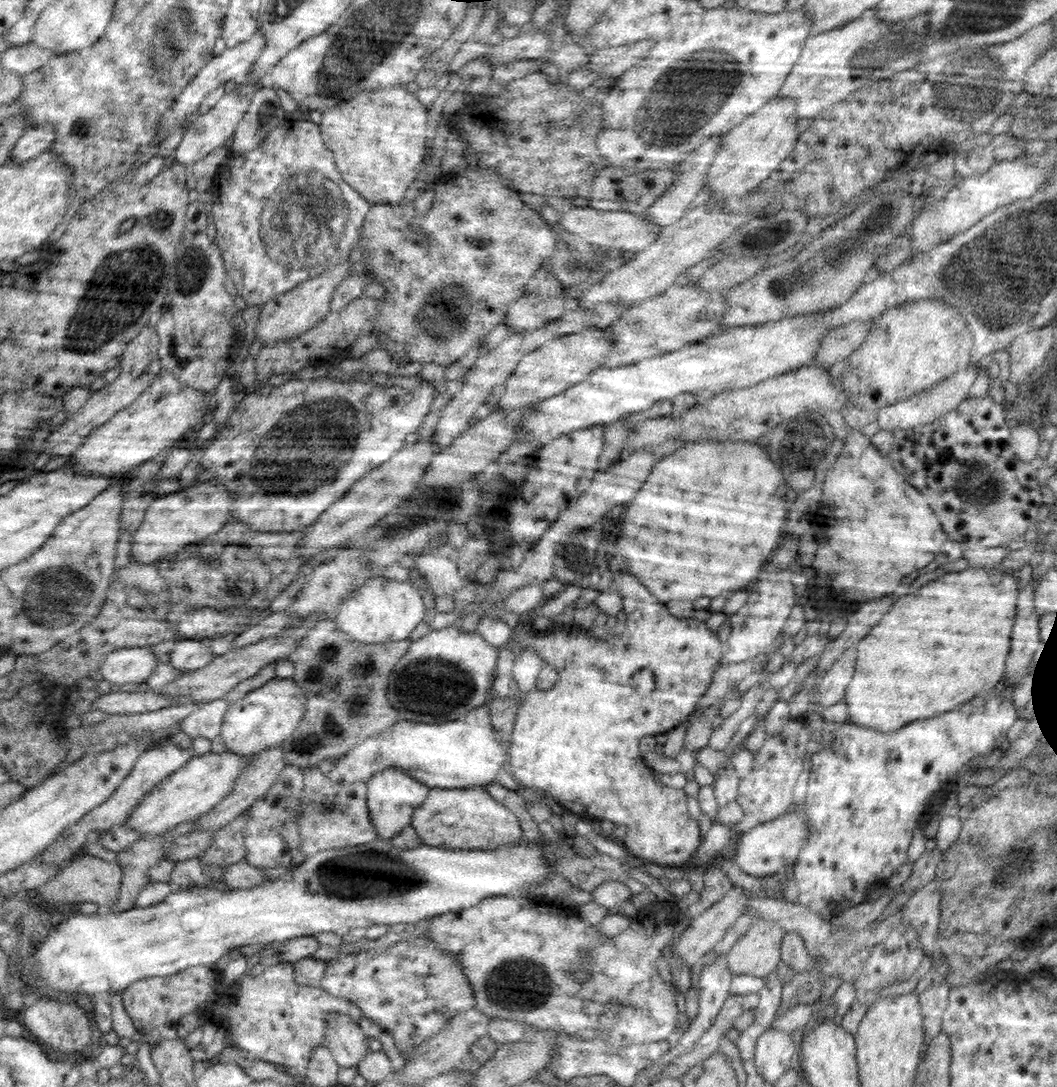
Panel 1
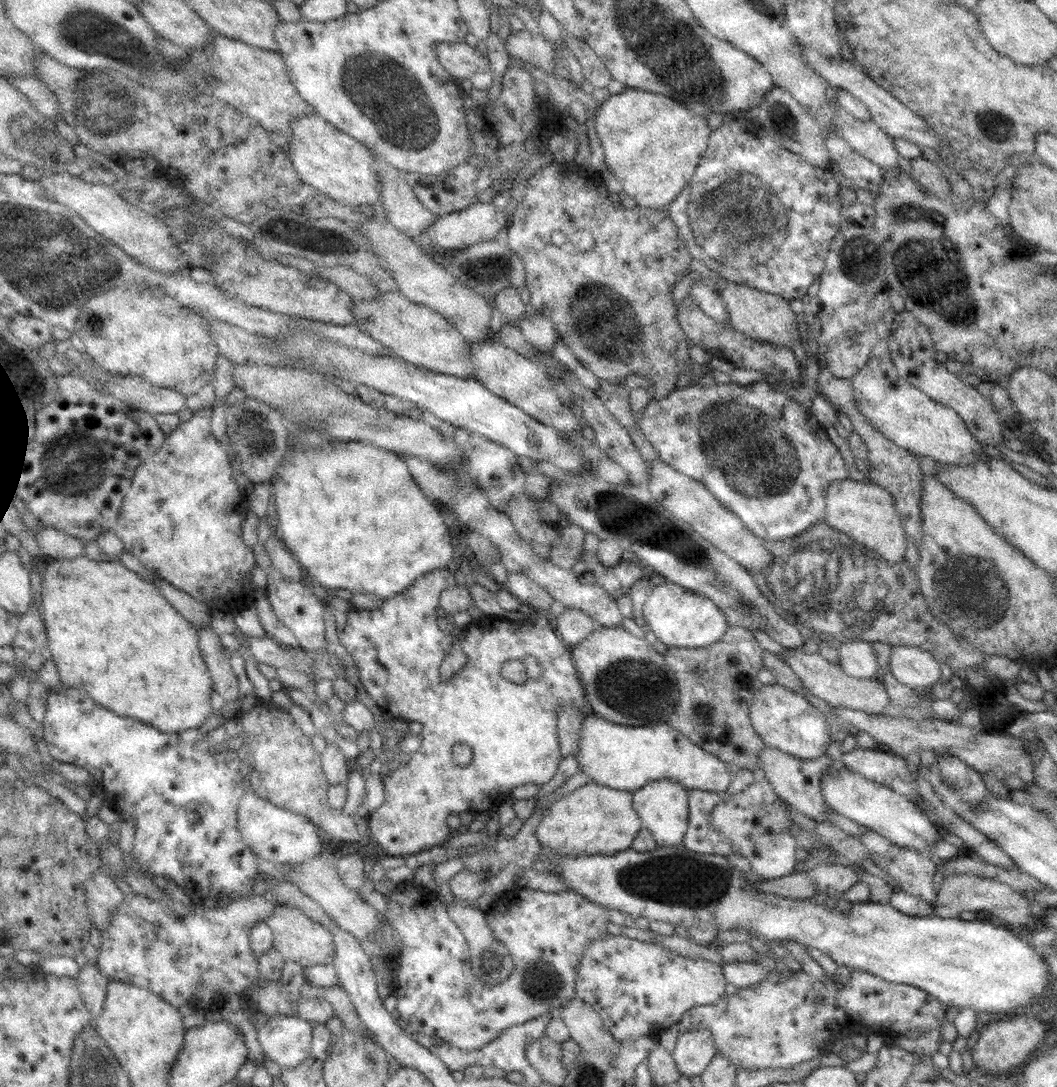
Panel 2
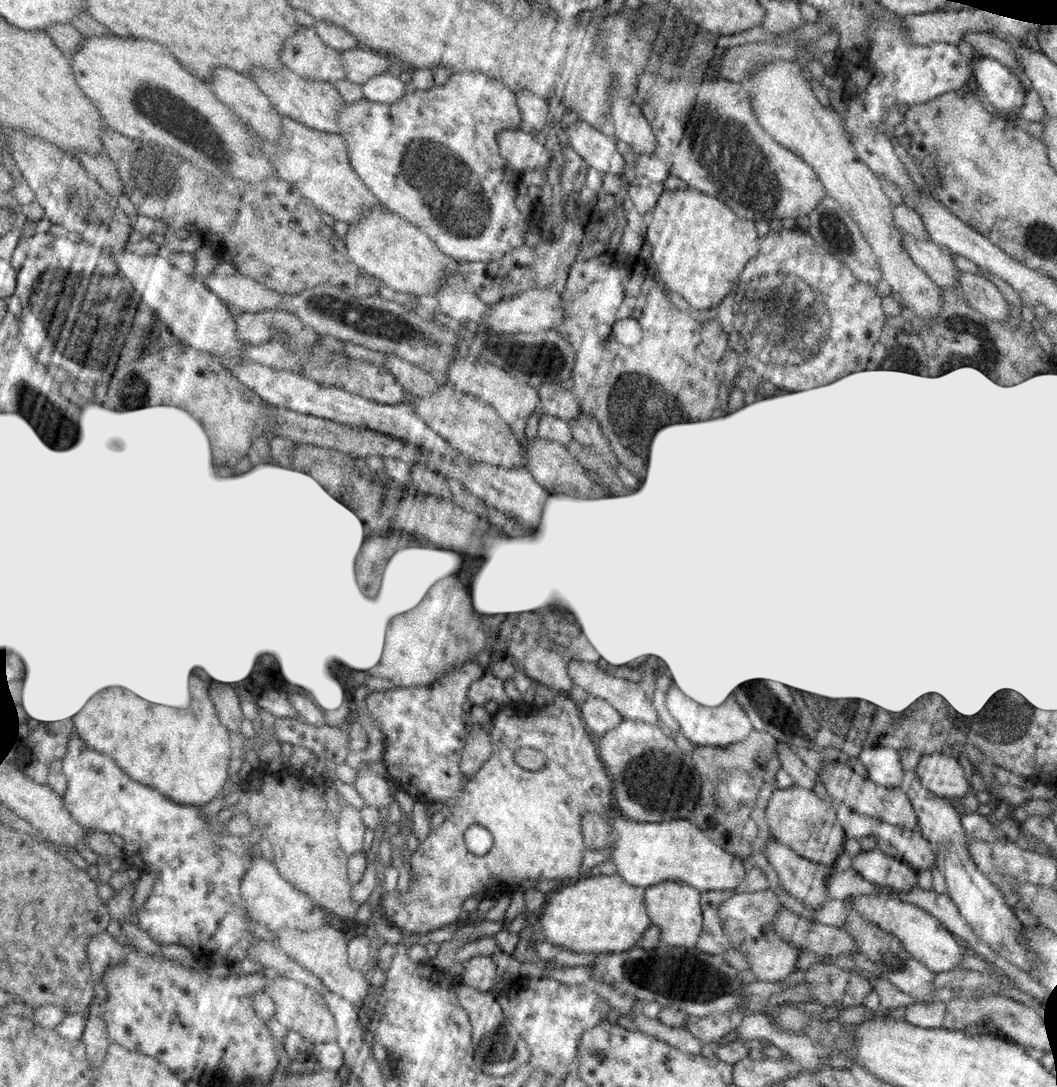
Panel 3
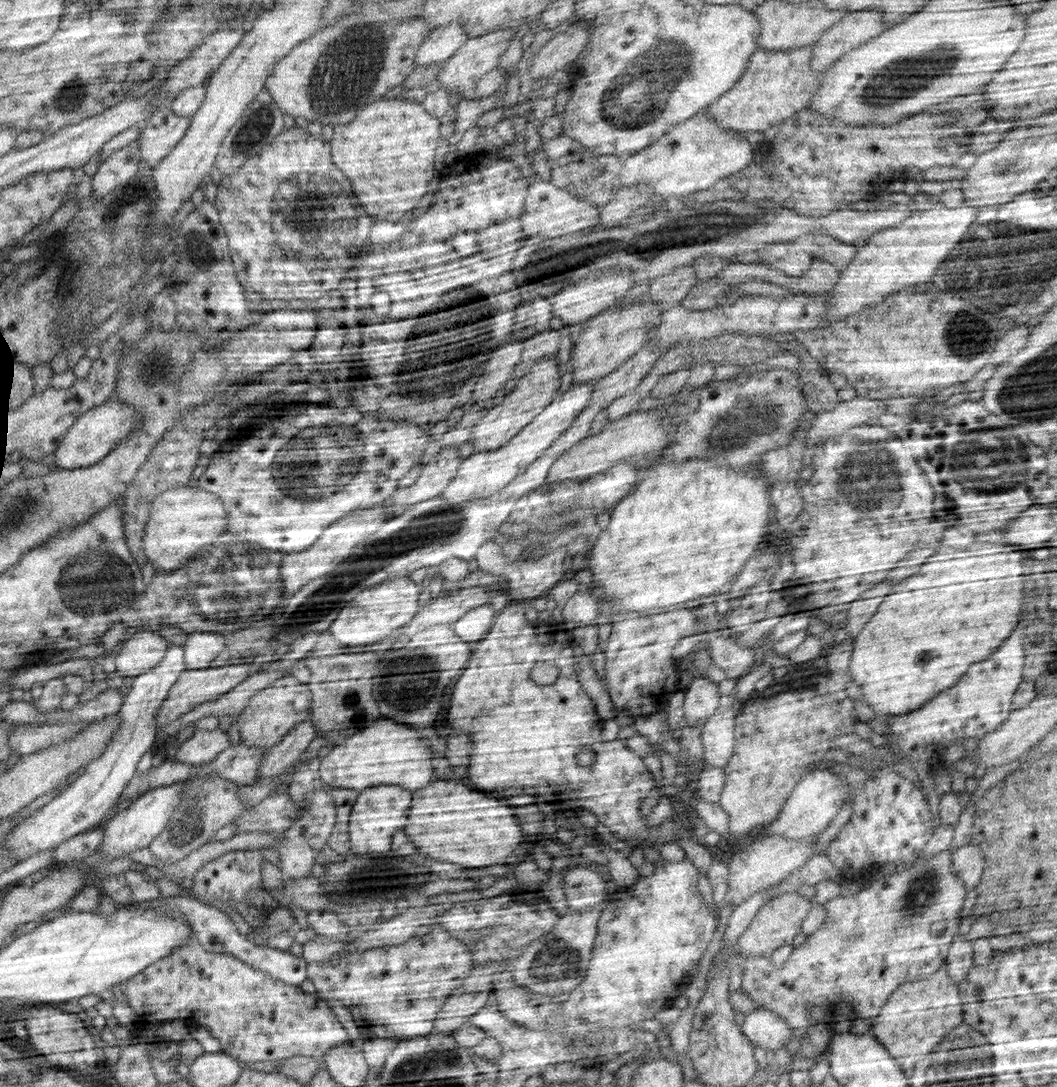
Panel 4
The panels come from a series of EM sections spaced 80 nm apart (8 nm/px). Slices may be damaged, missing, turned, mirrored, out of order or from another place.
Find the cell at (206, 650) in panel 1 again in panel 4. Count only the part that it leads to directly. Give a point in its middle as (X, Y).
(201, 649)

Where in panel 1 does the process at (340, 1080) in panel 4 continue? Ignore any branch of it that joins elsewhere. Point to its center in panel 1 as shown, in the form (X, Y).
(342, 1040)

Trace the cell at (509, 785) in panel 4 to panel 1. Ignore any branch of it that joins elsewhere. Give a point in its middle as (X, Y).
(580, 746)

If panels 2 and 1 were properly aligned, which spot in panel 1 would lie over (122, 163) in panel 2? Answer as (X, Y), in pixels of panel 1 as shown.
(946, 149)

